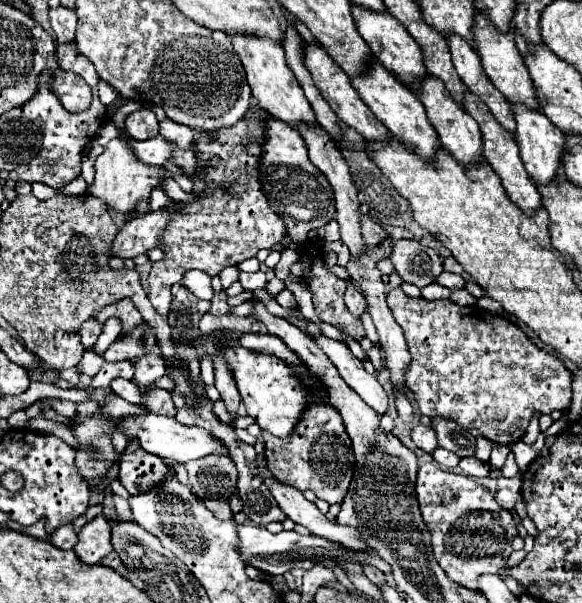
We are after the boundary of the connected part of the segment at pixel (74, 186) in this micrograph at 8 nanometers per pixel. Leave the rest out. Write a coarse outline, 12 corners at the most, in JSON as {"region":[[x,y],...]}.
{"region":[[82,177],[78,181],[60,187],[64,195],[84,195],[86,181]]}

